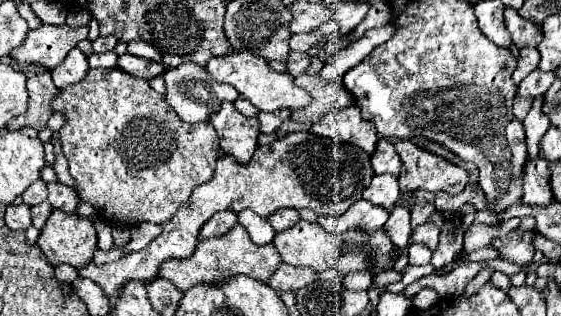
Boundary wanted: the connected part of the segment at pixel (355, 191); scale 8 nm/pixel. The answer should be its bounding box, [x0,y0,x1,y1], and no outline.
[79,132,373,298]

